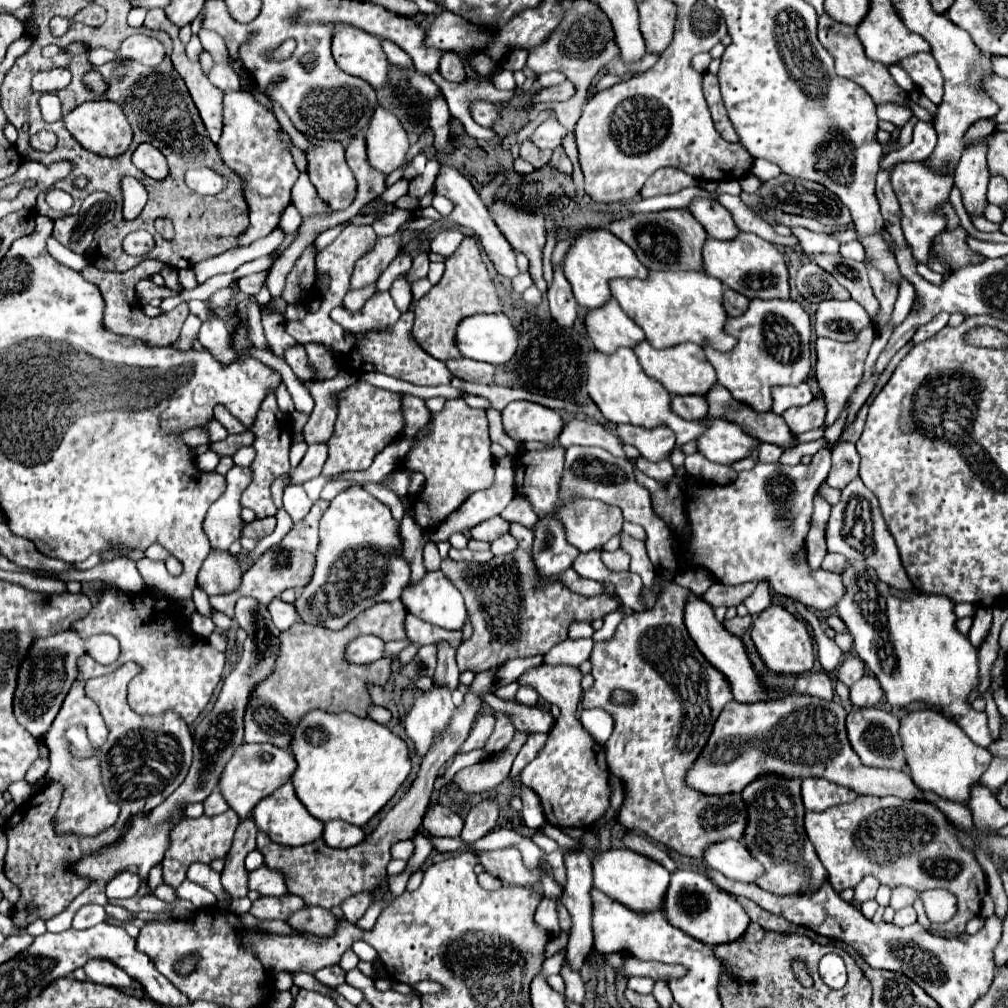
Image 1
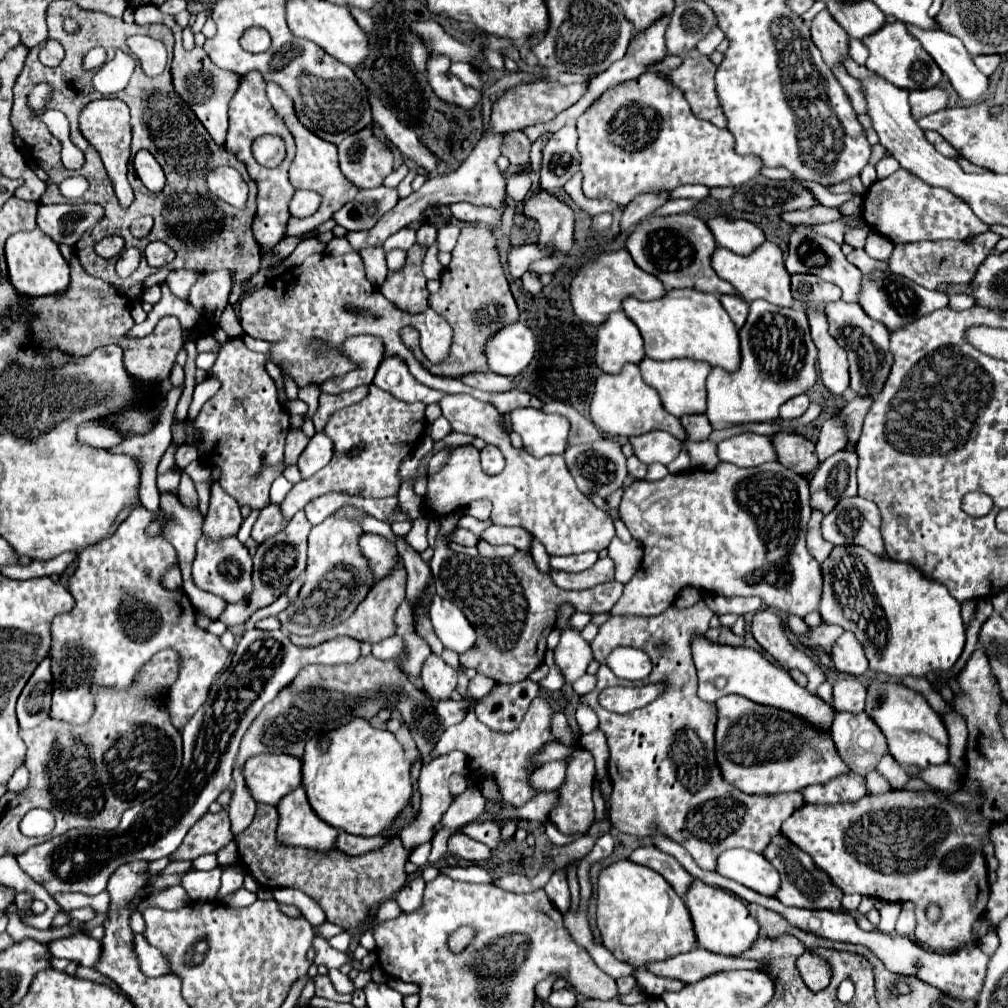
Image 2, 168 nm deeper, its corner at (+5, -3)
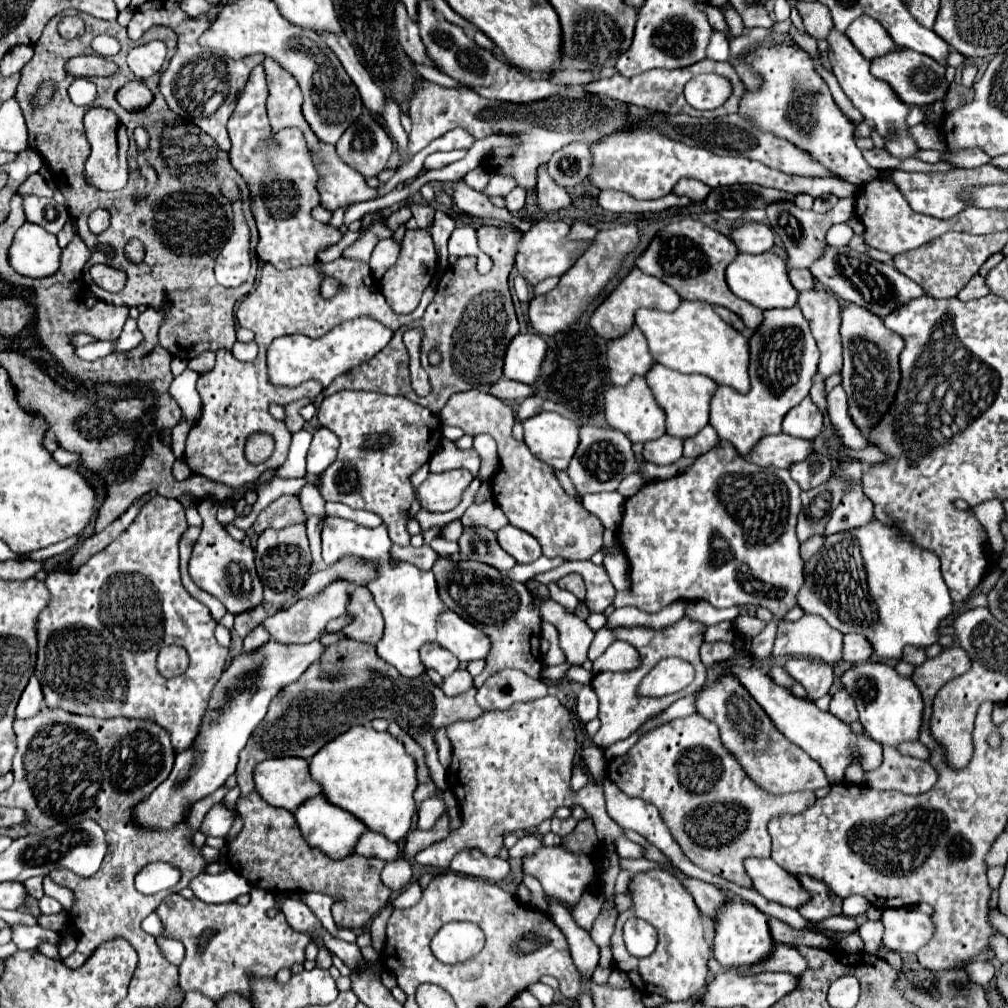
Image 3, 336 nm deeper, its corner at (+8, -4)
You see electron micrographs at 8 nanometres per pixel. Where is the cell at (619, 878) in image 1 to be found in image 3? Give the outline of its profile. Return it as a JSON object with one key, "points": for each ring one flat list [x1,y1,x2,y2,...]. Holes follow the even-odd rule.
{"points":[[653,869,647,873,637,873,631,877,629,883,631,893,631,907,619,913,613,937,611,937,611,953,613,963,619,971,625,971,631,979,633,987,641,991,643,995,651,995,651,987,659,991,661,997,669,1001,687,1001,689,997,697,995,701,987,705,987,707,979,707,959,711,955,711,949,705,941,705,931,701,927,701,915,697,913,697,905,693,903,693,897,673,879,669,873,661,869],[631,917,641,917,647,923,651,923,659,933,657,949,649,957,633,957,627,953,623,943,623,923]]}

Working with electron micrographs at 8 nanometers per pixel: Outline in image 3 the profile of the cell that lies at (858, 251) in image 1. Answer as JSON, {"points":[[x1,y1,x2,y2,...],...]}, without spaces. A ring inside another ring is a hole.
{"points":[[841,223,841,225,831,227,831,231,827,233,827,243,841,247,841,245,849,245,851,237,853,237,853,231,845,223]]}

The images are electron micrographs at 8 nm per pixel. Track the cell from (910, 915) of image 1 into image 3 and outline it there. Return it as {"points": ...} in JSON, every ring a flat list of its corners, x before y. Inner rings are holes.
{"points":[[885,909,881,921,885,925,883,943,897,953,917,953,933,933,929,915,913,909]]}

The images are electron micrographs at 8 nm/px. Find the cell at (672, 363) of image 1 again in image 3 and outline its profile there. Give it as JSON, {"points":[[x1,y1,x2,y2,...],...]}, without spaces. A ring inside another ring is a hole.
{"points":[[655,363,649,369,645,379,655,395,655,401,665,411,669,435,685,439,687,435,695,435,697,431,701,431,701,427,705,427,709,423,709,401,711,401,711,395,715,393,715,387,717,387,717,383,713,379,709,379,705,375,677,373,677,371,667,369,659,363]]}

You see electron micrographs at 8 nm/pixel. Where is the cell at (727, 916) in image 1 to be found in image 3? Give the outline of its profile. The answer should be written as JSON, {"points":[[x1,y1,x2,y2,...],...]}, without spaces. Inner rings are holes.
{"points":[[739,899,725,901,715,913,715,937,713,937,713,957,723,967,749,967,761,959,765,959,773,949,773,939,769,935,767,917,753,907,751,903,743,903]]}

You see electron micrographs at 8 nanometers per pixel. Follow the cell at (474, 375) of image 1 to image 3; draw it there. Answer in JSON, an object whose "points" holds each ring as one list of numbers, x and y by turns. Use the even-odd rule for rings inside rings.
{"points":[[501,377,501,379,497,379,497,383,493,383,489,387,489,393,495,395,497,399,505,401,505,403,513,403,513,401,521,403,525,397,533,395,533,389,525,383,517,383,517,381]]}

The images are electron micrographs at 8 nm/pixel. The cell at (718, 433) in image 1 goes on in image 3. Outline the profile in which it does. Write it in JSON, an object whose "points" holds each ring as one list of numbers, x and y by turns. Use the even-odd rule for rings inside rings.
{"points":[[779,433,779,435,763,437,747,455,741,455,741,457,761,467,785,467,787,469,791,463,805,459,811,451,813,451,811,441,791,437,787,433]]}

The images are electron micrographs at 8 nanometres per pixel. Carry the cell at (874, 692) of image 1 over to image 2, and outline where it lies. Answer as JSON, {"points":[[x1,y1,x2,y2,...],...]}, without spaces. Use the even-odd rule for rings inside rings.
{"points":[[846,678,834,684,832,706,838,712,860,714,864,710,864,700,866,700,866,686,860,684,856,678]]}

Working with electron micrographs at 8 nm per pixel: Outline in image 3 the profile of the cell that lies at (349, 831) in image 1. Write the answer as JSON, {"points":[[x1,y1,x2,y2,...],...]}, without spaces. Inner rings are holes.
{"points":[[367,831,365,835,357,839,353,853,363,855,363,857,379,857,383,861,395,861,399,857,399,847,397,843,385,839,383,835]]}

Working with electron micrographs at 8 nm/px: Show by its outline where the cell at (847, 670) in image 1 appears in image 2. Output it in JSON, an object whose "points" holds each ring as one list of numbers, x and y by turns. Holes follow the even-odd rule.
{"points":[[844,632,840,640,834,644,832,650,832,662,838,672,848,672,854,676,860,676,868,670,868,660,864,656,864,648,856,640,852,632]]}

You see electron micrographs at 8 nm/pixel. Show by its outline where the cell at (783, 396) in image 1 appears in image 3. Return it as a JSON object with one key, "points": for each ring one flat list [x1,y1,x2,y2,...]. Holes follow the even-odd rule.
{"points":[[805,397,783,417,783,433,793,437,811,439,821,431,821,427,823,427,823,413,817,409,811,397]]}

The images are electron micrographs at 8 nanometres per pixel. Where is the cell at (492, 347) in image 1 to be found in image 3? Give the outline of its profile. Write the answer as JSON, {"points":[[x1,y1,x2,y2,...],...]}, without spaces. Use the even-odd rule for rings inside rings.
{"points":[[519,333,511,339,505,351,503,375,521,383,535,383,539,367,545,359,545,341,537,333]]}

